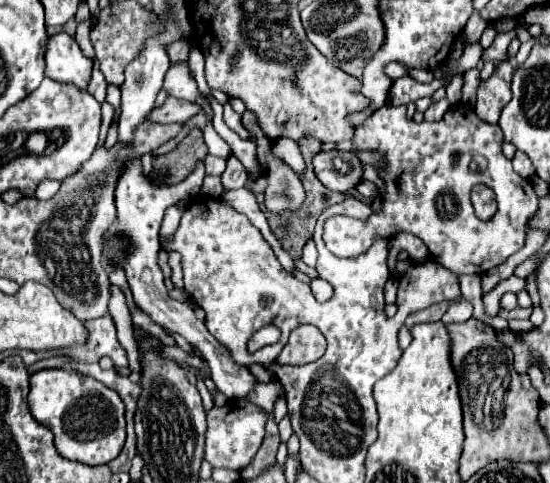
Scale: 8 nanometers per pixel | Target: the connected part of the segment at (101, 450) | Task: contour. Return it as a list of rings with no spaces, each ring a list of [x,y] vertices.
[[[44,369],[30,377],[28,393],[30,413],[36,421],[54,433],[58,453],[70,461],[86,465],[104,465],[116,459],[126,441],[124,403],[116,391],[68,369]]]

